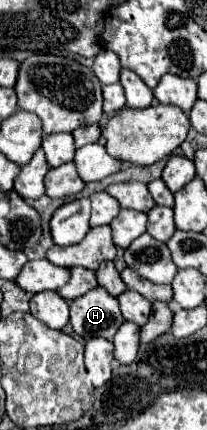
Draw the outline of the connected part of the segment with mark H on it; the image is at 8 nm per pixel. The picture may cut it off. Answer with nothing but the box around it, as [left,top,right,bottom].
[69,288,123,340]

